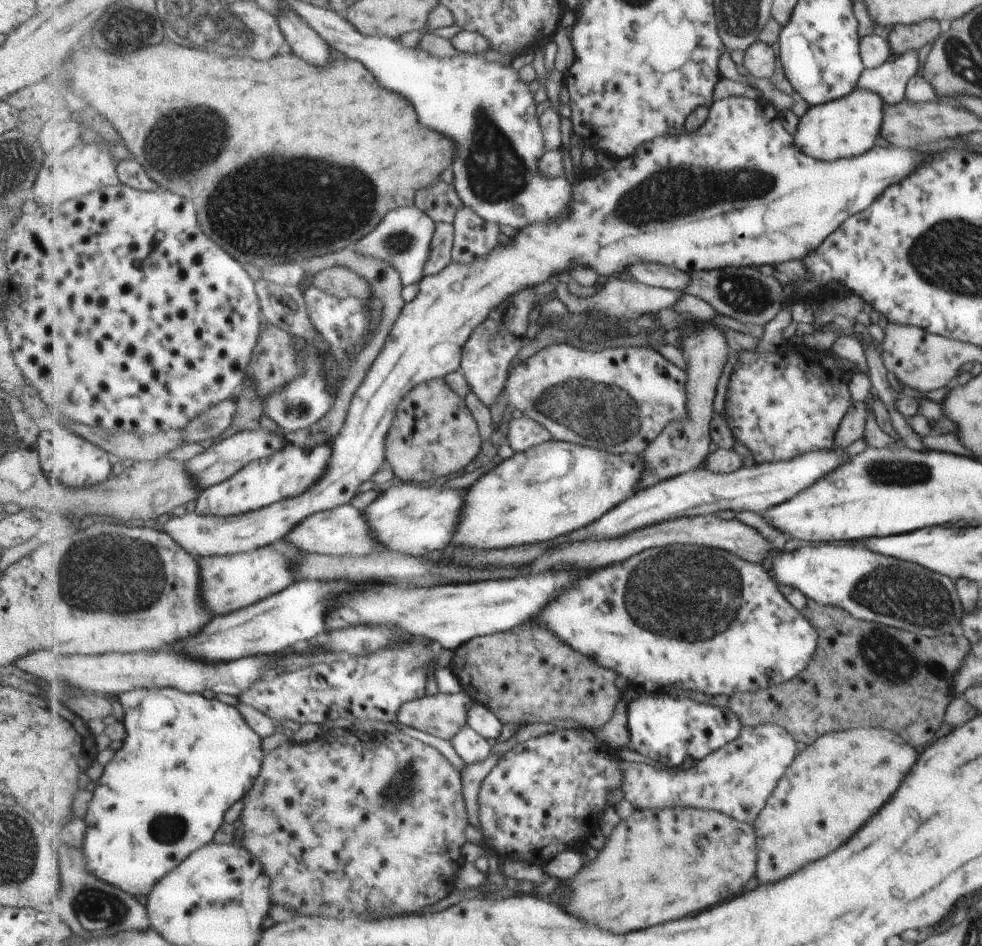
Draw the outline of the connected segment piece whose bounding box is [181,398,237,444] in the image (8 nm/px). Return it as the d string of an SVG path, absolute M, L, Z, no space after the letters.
M235 398L233 400L214 404L205 412L202 412L196 419L191 420L182 430L184 442L191 444L193 442L205 442L211 438L219 438L225 434L229 426L233 426L233 416L237 412Z

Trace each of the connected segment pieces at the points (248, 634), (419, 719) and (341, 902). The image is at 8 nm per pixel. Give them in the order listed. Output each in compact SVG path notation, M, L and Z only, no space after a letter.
M301 581L289 585L284 591L251 604L239 612L229 616L219 616L211 624L207 624L197 636L189 636L171 644L169 650L193 656L203 662L219 664L219 662L238 661L255 654L270 655L283 651L289 646L305 643L326 630L325 615L334 607L333 598L341 592L351 590L349 582L339 581Z
M463 690L424 696L403 705L398 720L452 744L457 734L468 726L467 704L471 702L473 699Z
M349 729L344 737L325 736L325 732L323 732L323 734L319 734L317 740L305 744L293 745L286 742L278 749L266 754L260 775L250 792L249 800L251 802L245 802L242 810L245 814L245 826L247 826L245 848L249 848L255 856L261 856L261 862L265 864L269 876L273 876L273 890L275 890L273 905L275 903L293 904L292 907L295 907L298 916L303 914L339 919L365 916L369 919L377 919L374 914L383 913L386 917L396 917L411 913L437 912L437 908L441 908L441 900L445 900L445 896L456 886L456 872L463 859L461 848L464 843L469 843L465 836L469 824L461 788L463 788L461 774L439 750L399 732L369 733Z

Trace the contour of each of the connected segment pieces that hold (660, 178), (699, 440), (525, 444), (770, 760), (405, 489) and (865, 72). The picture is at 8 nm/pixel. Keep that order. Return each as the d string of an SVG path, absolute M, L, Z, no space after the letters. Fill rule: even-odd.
M729 96L729 97L728 97L728 98L723 98L723 99L720 99L720 100L713 100L713 102L712 102L712 105L711 105L711 106L710 106L710 109L711 109L711 114L710 114L710 115L709 115L709 116L708 116L708 119L707 119L707 120L706 120L706 123L705 123L705 124L703 124L703 126L702 126L702 127L701 127L701 128L698 128L698 129L697 129L697 130L696 130L696 131L695 131L695 132L694 132L694 133L689 133L689 132L687 132L687 134L679 134L679 136L671 136L671 134L669 134L669 136L661 136L661 138L657 138L657 140L651 140L651 142L649 142L649 144L643 144L643 146L641 146L641 148L638 148L638 149L637 149L637 150L636 150L636 152L637 152L637 154L635 154L635 156L631 156L631 158L624 158L624 159L621 159L621 160L619 160L619 161L617 161L617 164L616 164L616 166L615 166L615 168L614 168L614 169L609 169L609 170L607 170L607 169L606 169L606 170L600 170L600 171L599 171L599 170L597 170L597 168L594 168L594 167L593 167L593 168L588 168L588 169L585 169L585 170L584 170L584 171L583 171L583 172L582 172L582 175L581 175L581 176L580 176L580 177L576 177L576 178L575 178L575 179L576 179L576 181L575 181L575 182L574 182L574 183L573 183L573 184L572 184L572 201L571 201L571 202L570 202L570 203L569 203L569 204L568 204L568 210L569 210L569 212L567 212L567 211L565 211L565 214L563 214L563 216L561 216L561 218L559 218L559 220L557 220L557 222L551 222L551 224L549 224L549 222L547 222L547 224L537 224L537 226L535 226L535 224L529 224L529 226L525 226L525 228L523 228L523 230L521 230L521 229L519 229L519 230L516 230L516 231L517 231L517 232L518 232L518 233L517 233L517 234L516 234L516 235L515 235L515 236L514 236L514 237L511 237L511 240L512 240L512 241L511 241L511 242L510 242L510 243L509 243L509 244L506 244L506 245L499 245L499 246L498 246L498 247L495 247L495 248L494 248L494 249L493 249L493 250L491 250L491 252L488 252L488 253L487 253L487 254L486 254L486 255L485 255L485 256L482 256L482 257L477 257L477 258L476 258L476 259L475 259L475 260L472 260L472 261L471 261L471 262L470 262L470 263L469 263L469 264L463 264L463 263L458 263L458 262L455 262L455 261L451 261L451 262L450 262L450 263L449 263L449 264L448 264L448 265L447 265L447 266L446 266L446 267L445 267L445 268L444 268L444 269L443 269L443 270L442 270L442 271L440 271L440 272L438 272L438 273L437 273L437 274L436 274L436 275L427 275L427 276L426 276L426 277L425 277L425 278L424 278L424 279L423 279L423 280L421 280L421 282L420 282L420 284L419 284L419 292L418 292L418 294L417 294L417 295L416 295L416 297L415 297L415 298L414 298L414 299L413 299L413 300L412 300L412 301L409 301L409 302L408 302L408 303L406 303L406 305L405 305L405 306L404 306L404 307L403 307L403 310L402 310L402 313L401 313L401 316L400 316L400 319L399 319L399 320L398 320L398 322L397 322L397 323L395 323L395 326L394 326L394 327L393 327L393 330L392 330L392 333L391 333L391 334L390 334L390 335L389 335L389 338L388 338L388 339L387 339L387 342L386 342L386 345L385 345L385 346L384 346L384 349L383 349L383 350L382 350L382 351L381 351L381 352L380 352L380 355L379 355L379 356L378 356L378 357L377 357L377 360L376 360L376 361L375 361L375 362L374 362L374 363L373 363L373 364L372 364L372 367L371 367L371 368L370 368L370 371L369 371L369 372L368 372L368 373L367 373L367 376L366 376L366 377L365 377L365 380L364 380L364 381L363 381L363 384L362 384L362 385L361 385L361 386L360 386L360 387L359 387L359 390L357 390L357 394L356 394L356 395L355 395L355 398L354 398L354 399L353 399L353 402L352 402L352 403L351 403L351 406L350 406L350 409L349 409L349 412L348 412L348 417L347 417L347 420L346 420L346 425L345 425L345 426L344 426L344 427L343 427L343 428L342 428L342 429L341 429L341 432L340 432L340 433L339 433L339 434L338 434L338 436L337 436L337 437L336 437L336 439L335 439L335 440L334 440L334 442L333 442L333 446L334 446L334 451L333 451L333 456L332 456L332 460L331 460L331 461L330 461L330 467L329 467L329 468L328 468L328 470L327 470L327 471L326 471L326 473L325 473L325 474L324 474L324 476L323 476L323 477L322 477L322 478L321 478L321 479L320 479L320 482L319 482L319 483L317 483L317 484L316 484L316 486L315 486L315 487L313 487L313 488L312 488L312 490L311 490L311 491L309 491L309 492L306 492L306 493L305 493L305 494L304 494L304 495L301 495L301 496L293 496L293 497L292 497L292 498L285 498L285 499L283 499L283 500L282 500L282 501L281 501L281 502L280 502L280 503L275 503L275 504L272 504L272 506L271 506L271 507L265 507L265 508L262 508L262 509L261 509L261 510L258 510L258 511L251 511L251 512L250 512L250 513L240 513L240 514L227 514L227 515L225 515L225 516L219 516L219 515L202 515L202 514L201 514L201 513L197 513L197 512L195 512L195 510L194 510L194 511L191 511L191 512L190 512L190 513L187 513L187 514L186 514L186 515L183 515L183 516L181 516L181 517L173 517L173 518L172 518L172 520L170 520L170 521L169 521L169 522L167 522L167 523L166 523L166 524L165 524L165 526L163 526L163 530L164 530L164 531L167 531L167 532L168 532L168 533L169 533L169 534L170 534L170 535L171 535L171 536L172 536L172 537L173 537L173 538L174 538L174 539L175 539L175 540L176 540L176 541L177 541L177 542L178 542L178 543L179 543L179 544L180 544L180 545L181 545L181 546L182 546L182 547L183 547L183 548L184 548L184 549L185 549L185 550L186 550L186 551L187 551L187 552L192 552L192 553L195 553L195 554L199 554L199 556L211 556L211 557L212 557L212 556L221 556L221 555L234 555L234 554L237 554L237 553L250 553L250 552L255 552L255 550L257 550L257 549L260 549L260 548L263 548L263 547L267 547L267 546L269 546L269 545L271 545L271 544L276 544L276 543L278 543L278 542L281 542L281 541L282 541L282 540L283 540L283 538L284 538L284 536L285 536L285 535L288 535L288 534L289 534L289 532L291 532L291 530L293 530L293 529L294 529L294 526L295 526L295 525L296 525L296 524L299 524L299 523L300 523L300 522L301 522L301 521L302 521L302 520L303 520L303 519L304 519L304 518L308 518L308 516L311 516L311 515L314 515L314 514L317 514L317 513L318 513L318 512L321 512L321 511L324 511L324 510L331 510L331 509L334 509L334 508L335 508L335 507L336 507L336 506L341 506L341 505L347 505L347 504L349 504L349 503L350 503L350 502L351 502L351 501L352 501L352 500L353 500L353 499L354 499L354 498L355 498L355 497L356 497L356 496L357 496L357 495L359 495L359 494L361 494L361 493L359 493L359 486L361 486L361 484L363 484L363 482L367 482L367 480L369 480L369 478L371 478L371 476L373 476L373 474L375 474L375 472L377 472L377 470L379 470L379 469L381 469L381 468L383 468L383 467L385 467L385 466L386 466L386 465L387 465L387 462L388 462L388 459L387 459L387 458L386 458L386 438L387 438L387 437L388 437L388 432L389 432L389 429L390 429L390 428L391 428L391 427L392 427L392 420L393 420L393 419L395 419L395 416L396 416L396 410L397 410L397 407L398 407L398 406L399 406L399 403L400 403L400 402L401 402L401 401L402 401L402 400L403 400L403 399L404 399L404 396L405 396L405 395L408 395L408 394L409 394L409 393L410 393L410 390L411 390L411 389L412 389L412 388L415 388L415 387L418 387L418 386L419 386L419 385L422 385L422 384L423 384L423 383L427 383L427 382L428 382L428 380L435 380L435 378L445 378L445 377L446 377L446 376L447 376L447 375L448 375L448 374L451 374L451 373L452 373L452 372L455 372L455 371L459 371L459 370L461 370L461 366L462 366L462 359L463 359L463 354L464 354L464 346L465 346L465 345L466 345L466 344L467 344L467 343L468 343L468 340L469 340L469 338L471 338L471 335L472 335L472 334L473 334L473 333L474 333L474 332L475 332L475 331L476 331L476 328L477 328L477 327L478 327L478 326L479 326L479 325L480 325L480 324L483 324L483 323L484 323L484 322L485 322L485 321L486 321L486 320L487 320L487 319L489 319L489 318L490 318L490 316L491 316L491 315L492 315L492 312L493 312L493 311L496 311L496 310L497 310L497 309L498 309L498 308L499 308L499 307L500 307L500 306L501 306L501 305L502 305L502 304L503 304L503 303L505 303L505 302L506 302L506 301L507 301L507 300L508 300L508 299L509 299L509 298L510 298L510 297L512 297L512 296L513 296L513 295L516 295L516 294L517 294L517 293L520 293L520 292L521 292L521 291L524 291L524 290L525 290L525 289L531 289L531 288L532 288L532 287L533 287L533 286L537 286L537 284L543 284L543 282L547 282L547 280L548 280L548 281L549 281L549 282L551 282L551 278L553 278L553 276L555 276L555 274L561 274L561 272L571 272L571 270L573 270L573 266L575 266L575 268L577 268L577 266L591 266L591 268L595 268L595 270L596 270L596 271L597 271L597 272L598 272L598 273L599 273L599 274L600 274L600 276L601 276L601 278L603 278L603 281L604 281L604 280L606 280L606 279L607 279L607 278L612 278L612 277L615 277L615 276L621 276L621 277L625 277L625 276L627 276L627 275L628 275L628 274L623 274L623 272L625 272L625 270L627 270L627 268L629 268L629 266L631 266L631 267L633 267L633 264L637 264L637 263L659 263L659 264L662 264L662 265L665 265L665 266L671 266L671 267L673 267L673 266L677 266L677 268L681 268L681 270L683 270L683 272L690 272L690 273L694 273L694 272L697 272L697 271L710 271L710 270L713 270L713 269L722 269L722 268L725 268L725 267L756 267L756 266L763 266L763 264L769 264L769 265L771 265L771 266L773 266L773 265L778 265L778 264L779 264L779 263L788 263L788 262L789 262L789 261L792 261L792 260L797 260L797 259L803 259L803 258L804 258L804 257L805 257L805 256L806 256L806 255L807 255L807 254L808 254L808 253L810 253L810 252L811 252L811 251L815 251L815 250L816 250L816 248L817 248L817 247L819 247L819 240L823 240L823 238L825 238L825 236L827 236L827 234L831 234L831 232L833 232L833 230L835 230L835 228L837 228L837 226L839 226L839 224L841 224L841 222L843 222L843 220L845 220L845 218L847 218L847 216L851 216L851 214L857 214L857 212L861 212L861 210L863 210L863 208L867 208L867 206L869 206L869 204L871 204L871 202L873 202L873 200L875 200L875 196L877 196L877 194L881 194L881 192L883 192L883 188L887 188L887 186L891 186L891 184L895 184L895 182L899 182L899 180L901 180L901 179L904 179L904 178L905 178L905 177L908 177L908 176L909 176L909 175L910 175L910 174L911 174L911 173L912 173L912 172L913 172L913 171L914 171L914 170L915 170L915 169L916 169L916 168L915 168L915 166L917 166L917 167L918 167L918 166L919 166L919 165L920 165L920 164L921 164L921 163L924 163L924 162L925 162L925 161L926 161L926 160L927 160L927 159L928 159L928 158L929 158L929 157L932 157L932 156L933 156L933 155L942 155L942 152L943 152L943 151L949 151L949 150L951 150L951 151L952 151L952 150L953 150L953 149L955 149L955 148L948 148L948 149L944 149L944 150L942 150L942 151L936 151L936 152L933 152L933 153L929 153L929 154L926 154L926 155L925 155L925 156L919 156L919 154L915 154L915 152L913 152L913 148L911 148L911 149L906 149L906 148L905 148L905 147L897 147L897 146L892 146L892 145L891 145L891 144L889 144L889 145L888 145L888 147L887 147L887 148L880 148L880 147L879 147L879 146L878 146L878 145L875 145L875 146L874 146L874 147L873 147L873 148L872 148L872 149L870 149L870 150L869 150L869 151L867 151L867 152L865 152L865 154L863 154L863 155L859 155L859 156L856 156L856 157L851 157L851 158L848 158L848 159L837 159L837 160L834 160L834 161L822 161L822 160L819 160L819 159L814 159L814 158L813 158L813 157L810 157L810 156L807 156L807 155L806 155L806 154L805 154L805 153L802 153L802 152L801 152L801 151L797 151L797 148L796 148L796 144L795 144L795 143L794 143L794 138L793 138L793 137L792 137L792 136L791 136L791 135L790 135L790 134L789 134L789 133L788 133L788 132L785 132L785 129L784 129L784 128L783 128L783 125L782 125L782 122L781 122L781 118L780 118L780 116L779 116L779 112L778 112L778 111L777 111L777 110L776 110L776 109L775 109L775 108L774 108L774 106L773 106L773 105L772 105L772 104L771 104L771 102L770 102L770 101L768 101L768 100L765 100L765 99L764 99L764 98L762 98L762 97L760 97L760 98L757 98L757 99L752 99L752 98L751 98L751 97L746 97L746 96ZM717 190L719 190L719 192L725 192L725 196L723 196L723 194L721 194L721 196L715 196L715 192L717 192Z
M689 292L681 295L671 308L677 314L688 321L680 336L680 348L683 357L686 358L686 392L688 393L688 419L671 421L659 437L657 437L640 454L644 459L644 471L640 480L640 488L648 489L656 484L683 475L697 466L703 464L703 460L711 452L711 420L713 420L713 396L715 396L715 384L721 376L721 368L727 360L727 343L724 332L717 324L713 324L713 318L717 314L713 305L701 297Z
M527 416L511 420L505 439L516 453L555 440L553 433L545 425Z
M764 724L757 728L741 726L738 735L725 746L696 764L676 770L675 774L657 770L651 764L620 758L622 790L624 798L637 809L697 807L716 810L751 825L754 816L763 810L776 783L796 758L795 752L797 748L793 738L781 725Z
M403 482L389 487L363 510L366 512L372 535L387 550L401 550L405 554L417 556L449 546L461 514L461 494L466 494L468 490L429 486L432 484Z
M917 53L892 56L872 69L863 69L855 89L876 92L885 105L896 105L904 100L906 82L917 70Z

